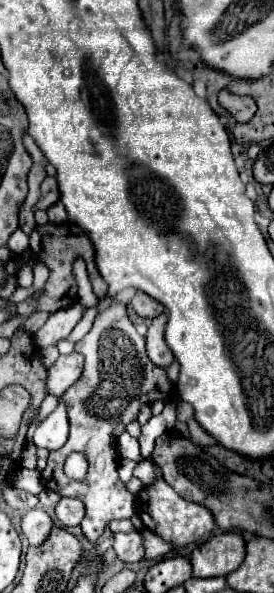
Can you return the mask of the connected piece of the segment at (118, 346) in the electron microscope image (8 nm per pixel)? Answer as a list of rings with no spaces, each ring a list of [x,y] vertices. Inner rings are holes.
[[[115,298],[109,308],[101,310],[95,316],[93,328],[79,342],[75,342],[75,352],[85,356],[85,366],[81,378],[63,394],[71,424],[69,438],[59,450],[49,452],[47,466],[41,472],[41,482],[47,490],[59,490],[61,496],[79,498],[85,504],[87,514],[81,522],[81,530],[85,538],[95,544],[113,518],[131,518],[135,514],[135,496],[123,488],[117,474],[115,438],[111,430],[117,420],[121,420],[123,424],[135,420],[143,404],[157,400],[155,388],[159,386],[159,380],[163,380],[163,386],[169,380],[165,376],[165,370],[157,368],[147,358],[145,338],[139,336],[135,326],[131,324],[127,306],[117,302]],[[101,412],[111,412],[111,418],[99,416]],[[71,452],[85,454],[89,462],[85,480],[73,480],[65,476],[63,464]]]

